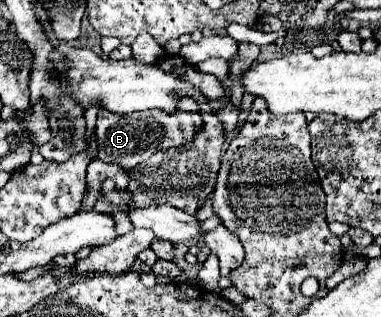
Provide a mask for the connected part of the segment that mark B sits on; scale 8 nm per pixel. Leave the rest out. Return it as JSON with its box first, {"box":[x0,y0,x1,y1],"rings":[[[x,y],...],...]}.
{"box":[96,109,202,169],"rings":[[[108,109],[98,111],[96,121],[96,137],[98,137],[98,159],[118,163],[124,169],[132,169],[134,165],[146,161],[158,149],[170,149],[188,143],[194,133],[202,127],[202,119],[198,113],[164,113],[162,109],[152,109],[140,115],[134,123],[132,115],[108,113]]]}

